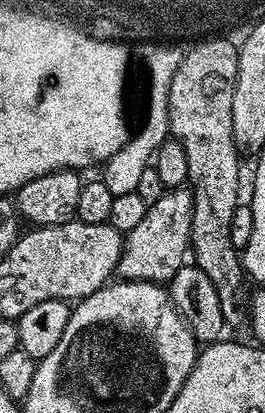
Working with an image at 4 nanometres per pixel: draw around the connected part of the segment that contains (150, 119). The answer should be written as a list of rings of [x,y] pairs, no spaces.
[[[152,41],[147,44],[144,51],[144,67],[148,70],[148,112],[144,115],[144,124],[140,128],[135,128],[134,134],[128,142],[114,153],[108,162],[103,164],[102,180],[110,193],[121,195],[130,193],[138,189],[138,181],[142,177],[142,172],[153,162],[156,150],[164,144],[164,140],[169,138],[168,126],[168,98],[170,97],[170,85],[174,80],[175,71],[182,65],[185,52],[176,47],[167,47],[167,42]]]

